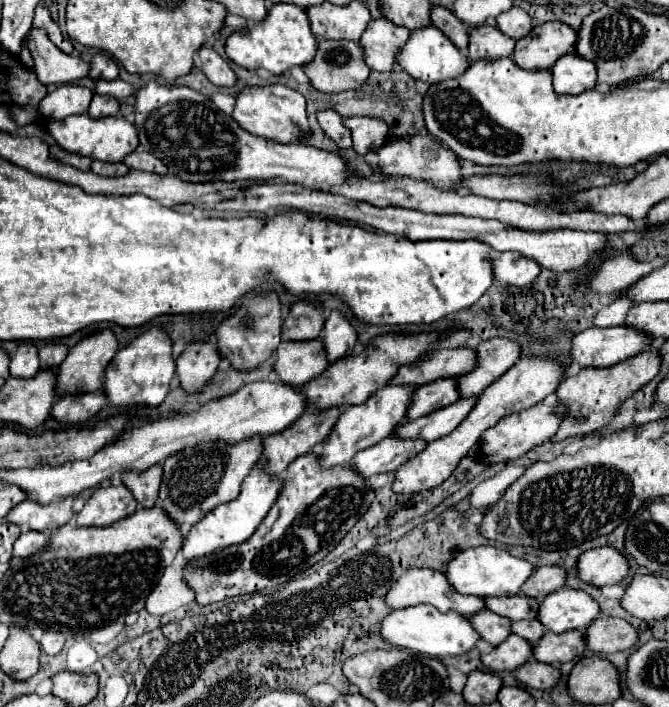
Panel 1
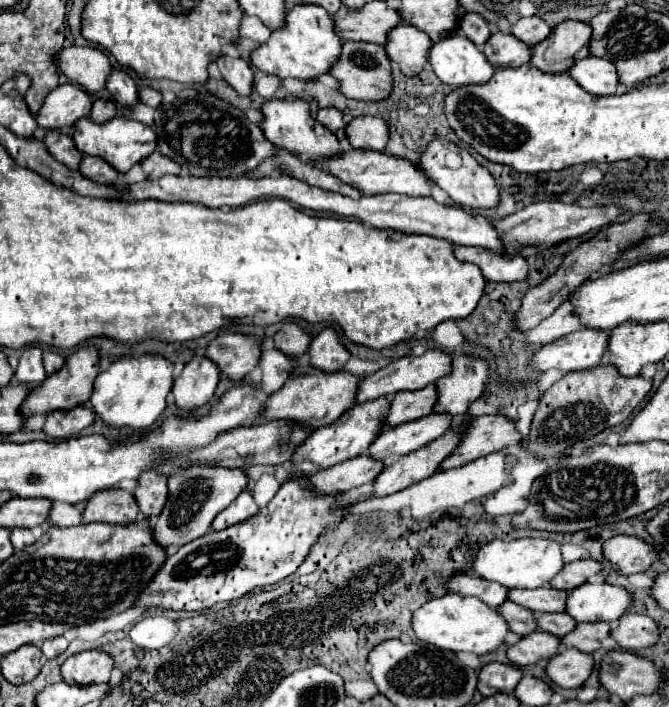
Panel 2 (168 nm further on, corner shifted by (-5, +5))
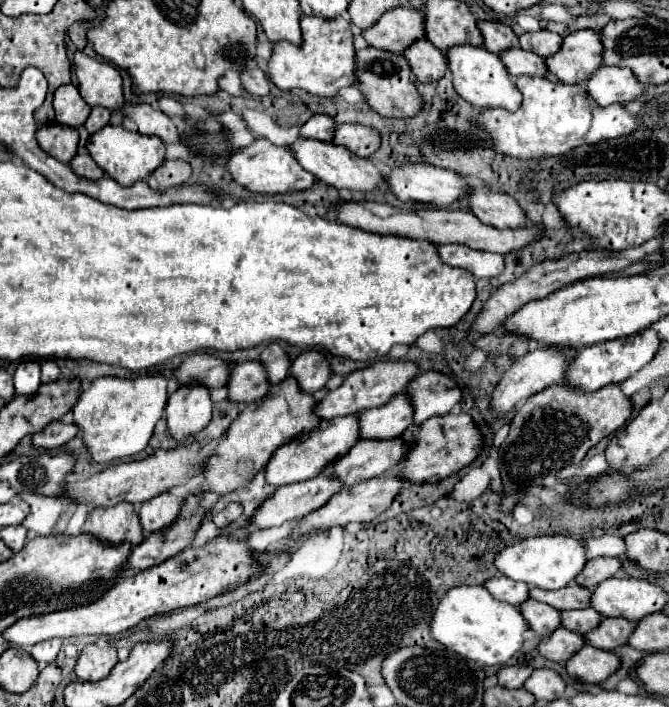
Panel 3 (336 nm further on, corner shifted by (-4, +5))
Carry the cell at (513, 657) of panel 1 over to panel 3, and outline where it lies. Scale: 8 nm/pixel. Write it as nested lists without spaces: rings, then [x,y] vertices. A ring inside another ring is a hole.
[[[559,627],[551,637],[543,639],[539,643],[539,653],[551,661],[565,663],[569,661],[581,647],[585,645],[583,635],[567,631],[565,627]]]

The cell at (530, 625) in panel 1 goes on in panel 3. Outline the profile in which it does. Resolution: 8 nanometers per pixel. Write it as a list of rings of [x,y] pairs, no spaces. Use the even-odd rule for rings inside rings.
[[[575,609],[575,611],[563,611],[563,627],[575,631],[575,633],[589,633],[601,623],[603,615],[599,615],[595,609]]]

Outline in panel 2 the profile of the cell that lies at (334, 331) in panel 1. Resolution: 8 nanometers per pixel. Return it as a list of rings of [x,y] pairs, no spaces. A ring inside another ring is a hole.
[[[334,327],[322,329],[310,343],[310,365],[322,371],[340,371],[350,359],[350,351],[340,343],[340,335]]]

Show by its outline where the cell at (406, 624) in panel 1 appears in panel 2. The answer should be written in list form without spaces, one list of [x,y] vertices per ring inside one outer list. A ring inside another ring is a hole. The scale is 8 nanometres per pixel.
[[[452,593],[430,599],[418,611],[414,611],[412,629],[414,629],[416,637],[424,643],[430,643],[440,649],[454,651],[454,653],[468,651],[474,655],[484,655],[484,653],[496,651],[502,645],[504,635],[508,633],[508,625],[504,623],[504,619],[500,619],[498,611],[486,607],[480,599],[460,597],[460,595],[452,595]]]

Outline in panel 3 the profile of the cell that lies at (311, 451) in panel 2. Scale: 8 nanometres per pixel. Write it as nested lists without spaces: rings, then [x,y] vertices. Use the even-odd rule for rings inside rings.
[[[347,415],[347,417],[339,417],[339,419],[321,421],[315,427],[315,431],[309,431],[305,435],[291,439],[283,447],[279,447],[279,451],[273,453],[273,457],[269,459],[269,463],[265,467],[265,481],[269,485],[279,487],[279,485],[299,483],[299,481],[317,477],[319,473],[323,473],[323,469],[327,465],[331,465],[335,459],[339,459],[339,455],[343,455],[343,451],[349,451],[359,441],[357,431],[359,431],[359,415]]]

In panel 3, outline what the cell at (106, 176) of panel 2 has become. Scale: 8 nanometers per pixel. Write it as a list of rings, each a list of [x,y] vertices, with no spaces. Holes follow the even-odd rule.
[[[87,153],[85,155],[75,155],[69,165],[79,177],[85,177],[85,179],[99,179],[99,177],[103,177],[103,171],[95,165],[91,155],[87,155]]]

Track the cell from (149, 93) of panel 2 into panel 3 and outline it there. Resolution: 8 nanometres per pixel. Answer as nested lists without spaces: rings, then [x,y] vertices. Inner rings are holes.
[[[165,95],[165,97],[159,99],[159,109],[161,109],[165,115],[169,115],[169,117],[187,117],[187,113],[185,113],[183,107],[181,107],[181,103],[179,103],[177,99],[169,97],[169,95]]]

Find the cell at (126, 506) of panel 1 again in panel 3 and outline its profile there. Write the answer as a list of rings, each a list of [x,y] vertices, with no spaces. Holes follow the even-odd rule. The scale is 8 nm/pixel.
[[[117,503],[115,507],[101,507],[91,511],[83,525],[83,533],[93,535],[97,541],[107,545],[139,545],[143,541],[143,529],[139,525],[139,515],[131,503]]]

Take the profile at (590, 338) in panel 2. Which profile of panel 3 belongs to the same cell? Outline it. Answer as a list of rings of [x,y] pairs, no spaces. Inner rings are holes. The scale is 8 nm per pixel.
[[[551,347],[551,351],[535,349],[535,351],[527,353],[527,357],[515,359],[515,363],[503,373],[501,381],[497,383],[497,387],[493,389],[493,395],[489,399],[493,417],[501,417],[501,419],[507,417],[513,409],[517,409],[531,395],[543,391],[549,385],[559,383],[559,379],[563,379],[563,367],[567,365],[567,359],[573,359],[573,357],[575,357],[575,351],[555,351],[555,347]]]

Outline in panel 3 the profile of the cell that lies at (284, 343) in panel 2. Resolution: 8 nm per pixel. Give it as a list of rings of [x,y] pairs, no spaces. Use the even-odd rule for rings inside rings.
[[[277,343],[267,345],[263,349],[259,361],[267,371],[267,379],[271,385],[279,385],[289,373],[289,357],[285,355],[285,351]]]

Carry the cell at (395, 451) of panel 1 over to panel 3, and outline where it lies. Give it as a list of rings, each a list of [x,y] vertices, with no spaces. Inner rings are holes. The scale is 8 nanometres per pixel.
[[[325,473],[309,479],[307,483],[277,487],[275,493],[247,517],[247,525],[253,525],[257,529],[269,529],[285,521],[309,515],[311,511],[323,507],[323,503],[327,503],[327,499],[337,489],[341,489],[339,483],[327,483]]]

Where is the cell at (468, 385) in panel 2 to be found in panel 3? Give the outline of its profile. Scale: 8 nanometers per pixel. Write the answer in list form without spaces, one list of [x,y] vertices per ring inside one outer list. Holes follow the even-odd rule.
[[[437,371],[415,375],[407,385],[405,395],[413,405],[413,421],[417,425],[435,415],[447,415],[461,401],[461,391],[455,383]]]

